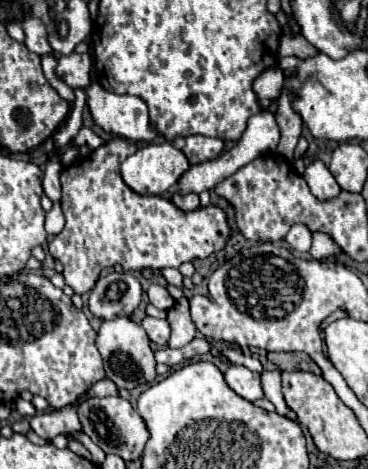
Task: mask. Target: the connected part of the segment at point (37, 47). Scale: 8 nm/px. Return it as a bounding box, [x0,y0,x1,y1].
[22,17,56,57]

